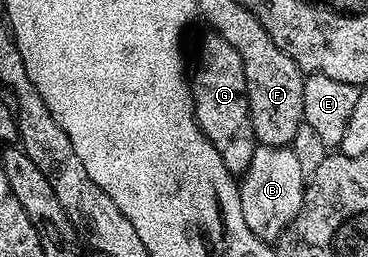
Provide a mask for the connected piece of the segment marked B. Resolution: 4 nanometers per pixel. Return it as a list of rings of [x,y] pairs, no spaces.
[[[258,145],[251,157],[251,163],[247,165],[245,174],[240,176],[241,204],[243,205],[243,217],[247,220],[247,229],[255,233],[255,237],[266,241],[276,241],[287,225],[295,221],[299,209],[303,205],[307,176],[299,169],[298,158],[293,152],[292,146],[288,147],[263,147]]]

